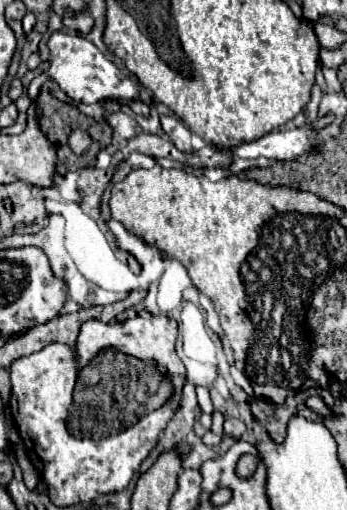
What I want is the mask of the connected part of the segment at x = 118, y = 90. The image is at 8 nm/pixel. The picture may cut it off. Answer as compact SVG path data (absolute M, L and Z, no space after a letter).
M55 32L49 38L49 50L51 50L49 70L45 74L41 74L41 78L35 78L29 84L31 100L37 98L41 84L49 78L53 78L71 100L83 102L83 104L95 104L95 102L101 102L107 98L111 98L111 100L137 100L145 94L143 90L139 90L131 82L129 74L121 74L119 68L111 60L107 60L107 56L101 54L101 50L93 42L89 42L85 36Z

